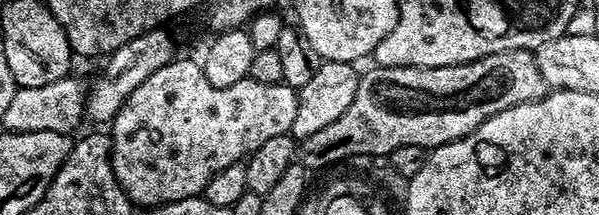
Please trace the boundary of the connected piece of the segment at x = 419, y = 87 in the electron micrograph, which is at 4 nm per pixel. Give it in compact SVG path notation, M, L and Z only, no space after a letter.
M506 49L503 53L495 53L494 55L486 55L477 61L467 61L465 65L448 65L442 72L429 71L419 69L418 67L371 67L372 69L363 70L360 73L360 82L358 83L358 91L354 94L354 103L350 103L350 107L346 107L339 119L334 119L334 123L329 123L327 127L322 127L322 131L310 135L307 139L299 142L298 151L308 151L308 145L330 145L340 141L340 149L390 149L395 151L403 145L413 145L414 147L422 147L425 151L437 149L440 145L445 145L451 141L462 139L466 135L470 135L470 131L474 131L486 119L490 119L494 115L498 115L498 111L506 111L515 105L522 103L530 103L542 99L550 92L546 79L542 79L542 71L538 71L538 63L536 62L535 52L531 49Z

